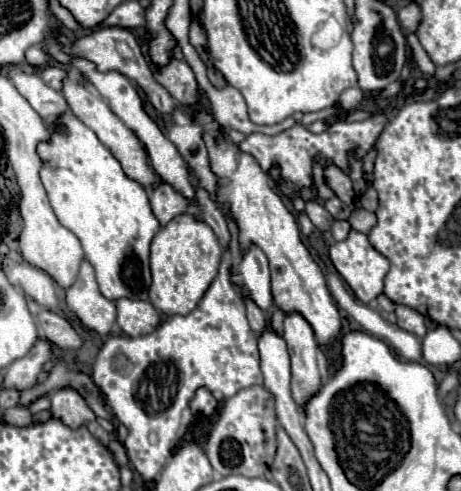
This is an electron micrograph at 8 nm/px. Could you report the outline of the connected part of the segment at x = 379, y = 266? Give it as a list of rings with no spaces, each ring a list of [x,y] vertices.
[[[351,229],[345,241],[339,241],[329,247],[329,257],[335,265],[335,269],[339,271],[339,275],[347,281],[347,285],[351,287],[351,291],[355,293],[355,297],[361,303],[369,303],[371,299],[375,299],[383,293],[383,279],[389,271],[389,261],[369,245],[367,235]]]

